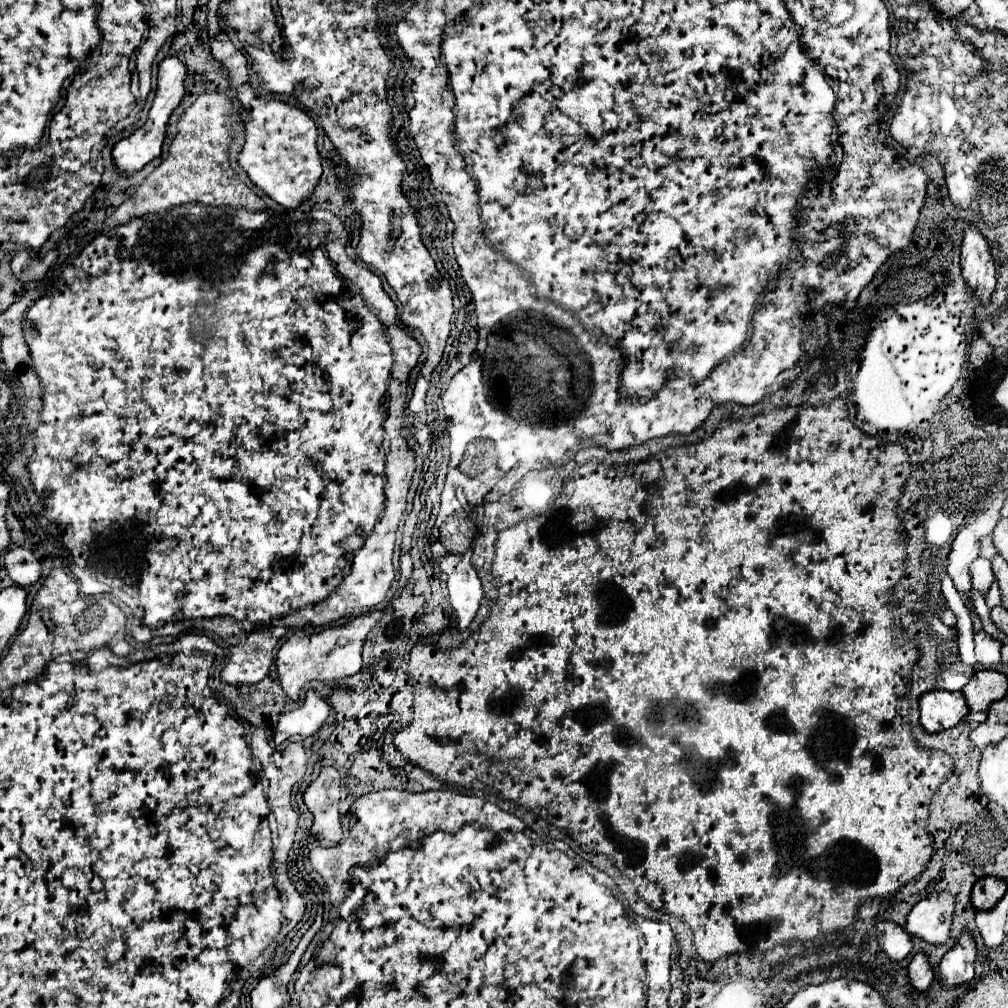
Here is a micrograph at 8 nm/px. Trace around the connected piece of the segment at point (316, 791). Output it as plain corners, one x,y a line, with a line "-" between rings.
326,766
304,792
304,804
314,814
312,836
316,840
340,842
342,826
338,814
338,800
340,800
340,774
336,768

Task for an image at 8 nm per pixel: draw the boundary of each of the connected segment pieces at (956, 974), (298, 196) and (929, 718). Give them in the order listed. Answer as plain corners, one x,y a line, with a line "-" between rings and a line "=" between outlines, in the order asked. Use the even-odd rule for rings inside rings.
964,930
940,962
940,978
946,986
958,986
974,978
974,960
976,960
976,942
972,932
=
208,14
208,34
210,34
210,54
228,70
228,84
236,90
236,96
242,104
240,118
244,122
246,142
238,154
238,164
244,168
252,184
256,184
264,194
282,204
284,208
298,208
304,200
308,200
322,176
320,156
316,148
316,124
314,120
300,108
278,102
256,98
250,82
248,82
248,66
244,54
230,42
230,38
222,32
216,14
=
932,690
920,698
920,724
926,732
940,732
956,726
968,714
962,692

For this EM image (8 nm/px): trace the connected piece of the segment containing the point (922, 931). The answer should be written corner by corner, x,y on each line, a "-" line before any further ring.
944,890
932,892
910,910
904,928
930,944
944,944
948,940
954,904
956,900
952,894
946,894

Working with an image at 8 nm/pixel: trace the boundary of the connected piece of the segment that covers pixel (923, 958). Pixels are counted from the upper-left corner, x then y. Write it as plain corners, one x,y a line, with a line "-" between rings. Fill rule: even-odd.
918,952
912,958
912,962
908,966
908,976
910,976
912,986
916,990
920,990
920,992
924,992
932,984
932,980
934,980
934,968
930,966
928,956
924,952

